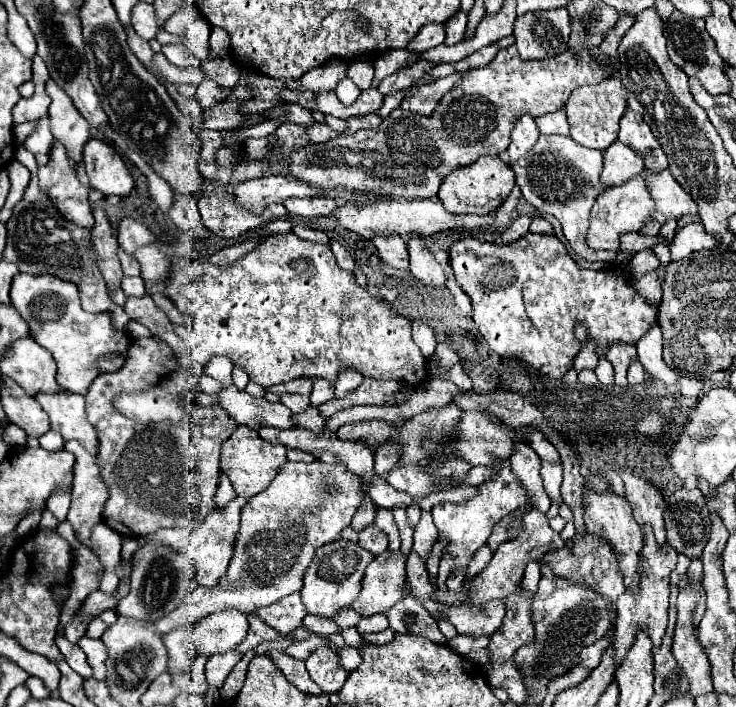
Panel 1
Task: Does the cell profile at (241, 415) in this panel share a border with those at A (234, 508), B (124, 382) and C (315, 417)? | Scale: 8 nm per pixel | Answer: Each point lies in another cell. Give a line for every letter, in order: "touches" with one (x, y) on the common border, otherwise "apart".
A: apart
B: touches (228, 413)
C: touches (295, 420)

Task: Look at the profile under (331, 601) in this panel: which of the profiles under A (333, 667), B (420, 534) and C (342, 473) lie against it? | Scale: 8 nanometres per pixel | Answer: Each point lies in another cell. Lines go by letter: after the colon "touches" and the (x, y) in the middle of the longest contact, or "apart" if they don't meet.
A: apart
B: apart
C: touches (313, 559)

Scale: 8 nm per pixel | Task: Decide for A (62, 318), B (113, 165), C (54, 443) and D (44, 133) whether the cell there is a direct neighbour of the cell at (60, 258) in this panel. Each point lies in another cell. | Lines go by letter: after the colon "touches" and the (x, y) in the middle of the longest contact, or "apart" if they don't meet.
A: touches (78, 295)
B: apart
C: apart
D: touches (27, 149)

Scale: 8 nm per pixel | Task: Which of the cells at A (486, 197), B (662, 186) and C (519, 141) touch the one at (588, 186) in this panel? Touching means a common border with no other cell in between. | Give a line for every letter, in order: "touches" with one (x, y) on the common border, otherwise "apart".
A: touches (515, 174)
B: apart
C: touches (524, 154)

